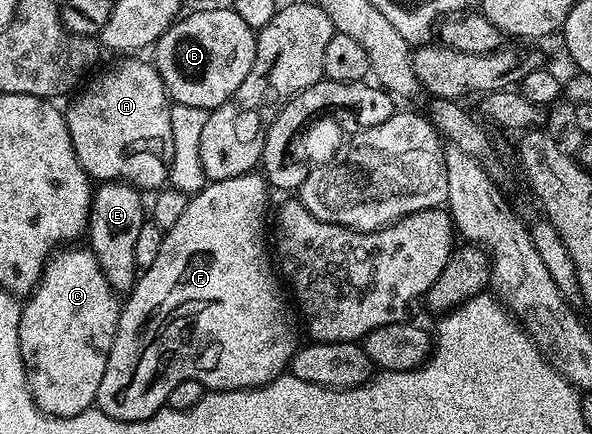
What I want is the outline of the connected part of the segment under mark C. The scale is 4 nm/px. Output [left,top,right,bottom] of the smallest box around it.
[18,246,121,417]

